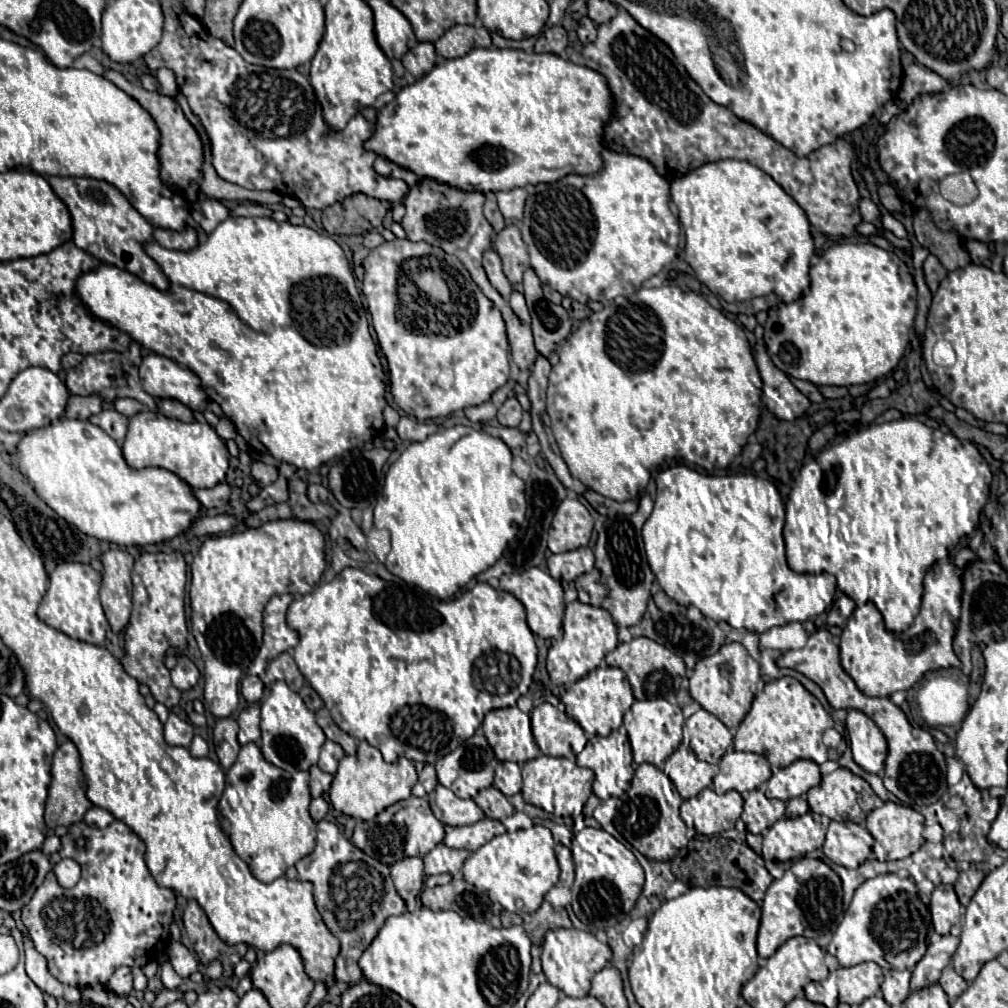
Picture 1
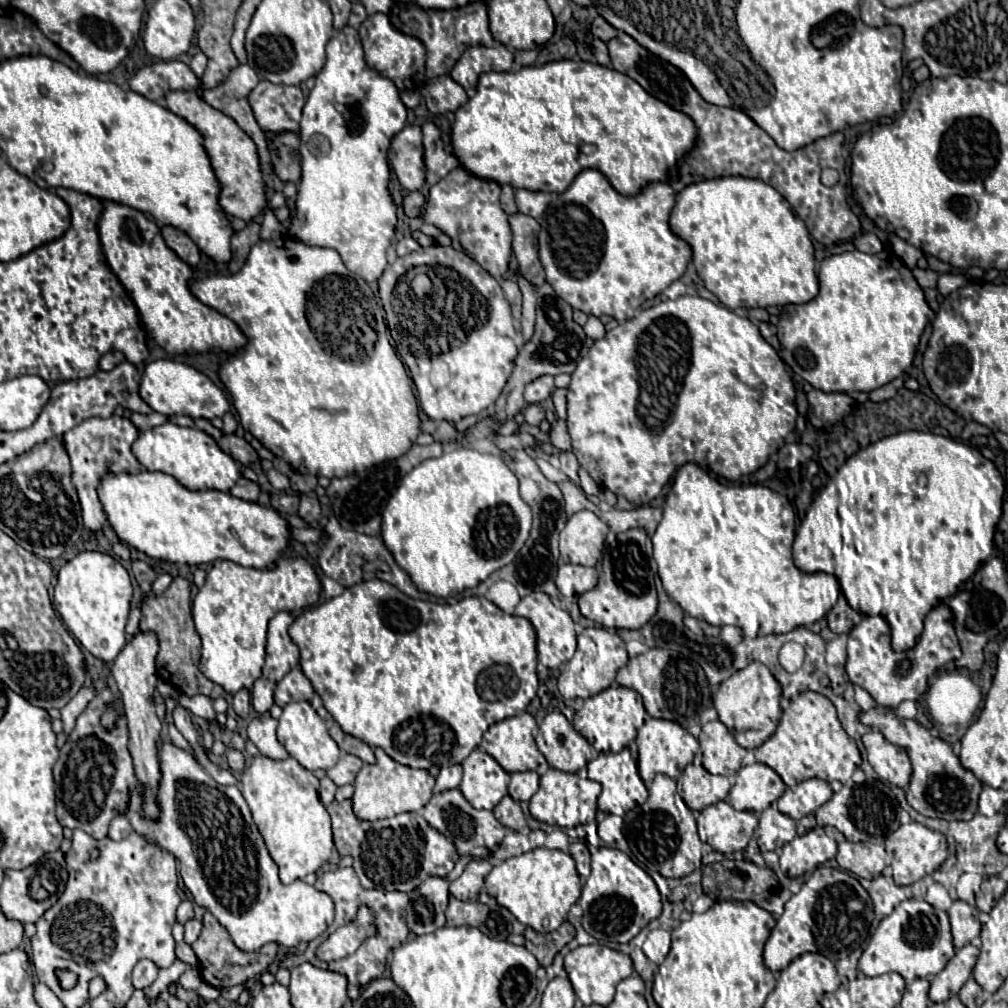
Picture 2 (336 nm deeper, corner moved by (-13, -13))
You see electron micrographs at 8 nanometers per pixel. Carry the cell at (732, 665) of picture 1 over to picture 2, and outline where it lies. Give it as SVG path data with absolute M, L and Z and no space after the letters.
M752 661L748 667L736 671L730 679L722 681L716 695L714 707L718 711L720 721L734 735L736 743L744 749L760 747L776 729L780 719L780 683L772 677L772 673L758 661Z

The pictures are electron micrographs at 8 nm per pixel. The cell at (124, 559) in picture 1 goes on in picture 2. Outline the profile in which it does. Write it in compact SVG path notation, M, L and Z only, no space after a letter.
M138 631L134 637L128 639L126 647L120 651L120 655L114 659L112 665L112 675L116 679L118 691L122 695L126 719L128 719L128 731L130 731L130 753L134 759L134 769L138 781L144 785L146 791L146 803L144 803L144 815L146 817L156 817L158 807L154 801L154 793L160 781L160 767L156 759L156 741L160 737L160 719L154 713L154 701L152 693L156 689L156 653L158 653L158 637L154 631Z

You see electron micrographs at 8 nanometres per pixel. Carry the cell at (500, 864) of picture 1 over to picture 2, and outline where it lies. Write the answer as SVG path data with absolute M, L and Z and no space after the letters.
M538 847L534 851L510 857L496 865L486 877L486 891L506 907L522 925L536 929L538 933L550 933L560 927L570 907L580 899L580 875L574 859L556 849Z

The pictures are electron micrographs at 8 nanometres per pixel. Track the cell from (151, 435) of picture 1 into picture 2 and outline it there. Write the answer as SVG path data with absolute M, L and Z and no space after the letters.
M164 423L160 427L148 429L138 435L136 443L132 445L132 451L148 471L168 473L176 477L178 483L182 483L186 489L192 491L216 489L228 493L240 477L236 461L230 455L222 453L210 435L192 427L178 427L174 423Z

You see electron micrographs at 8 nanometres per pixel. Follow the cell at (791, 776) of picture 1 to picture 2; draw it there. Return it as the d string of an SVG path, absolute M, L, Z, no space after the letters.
M806 779L790 789L778 799L778 809L784 815L790 815L794 821L802 819L804 815L816 811L832 797L832 789L822 779Z

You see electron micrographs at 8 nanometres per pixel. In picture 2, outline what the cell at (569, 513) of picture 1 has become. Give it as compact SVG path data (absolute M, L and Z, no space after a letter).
M592 511L574 513L560 533L560 557L564 563L594 567L602 555L606 531L606 523Z

